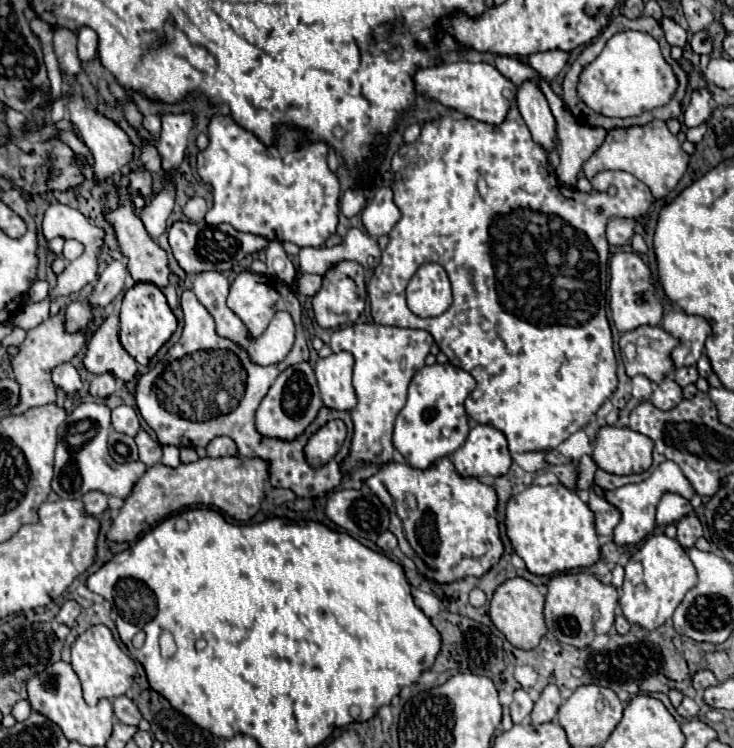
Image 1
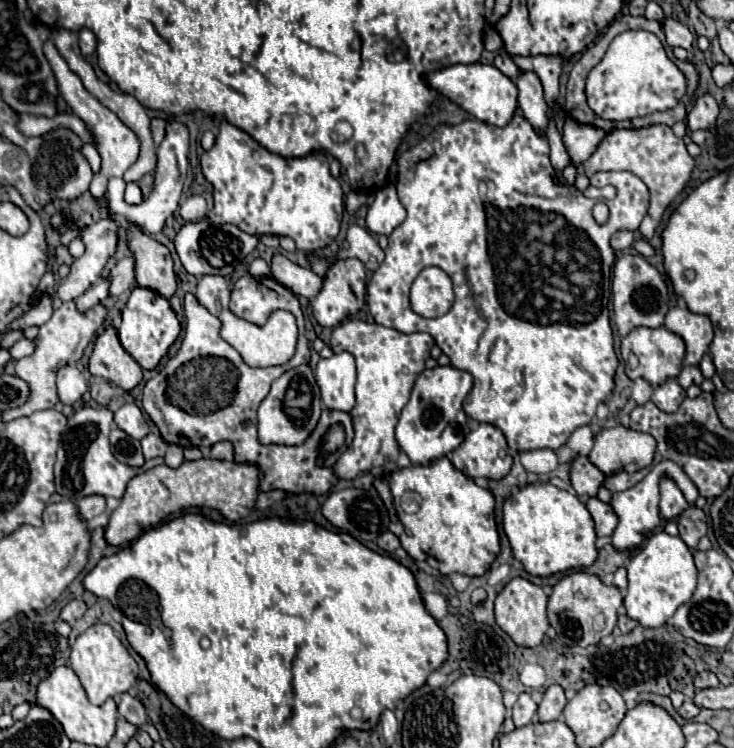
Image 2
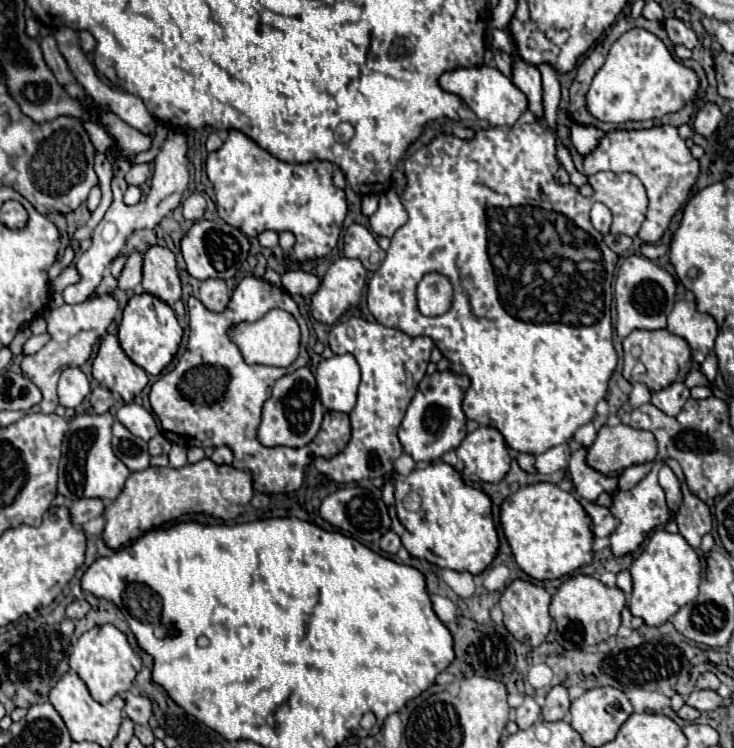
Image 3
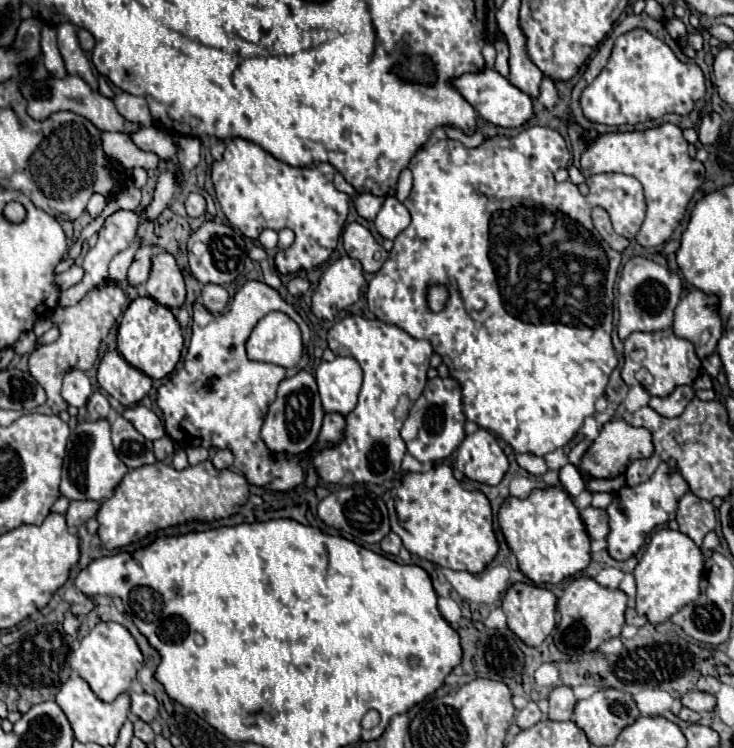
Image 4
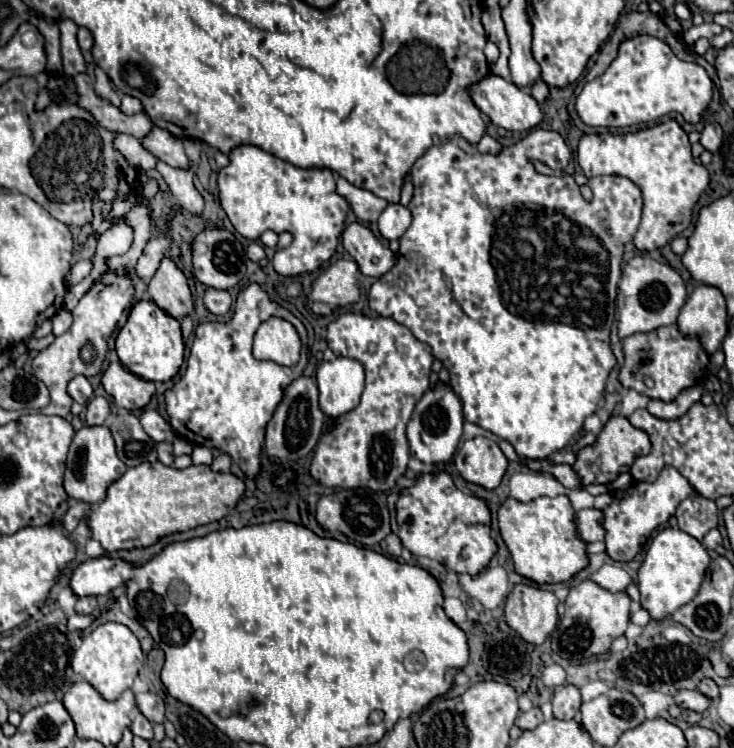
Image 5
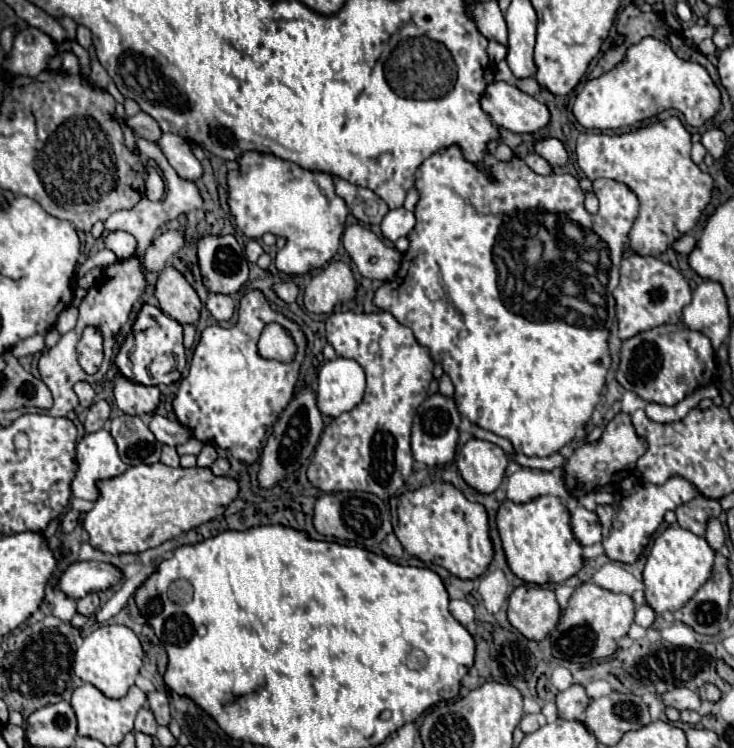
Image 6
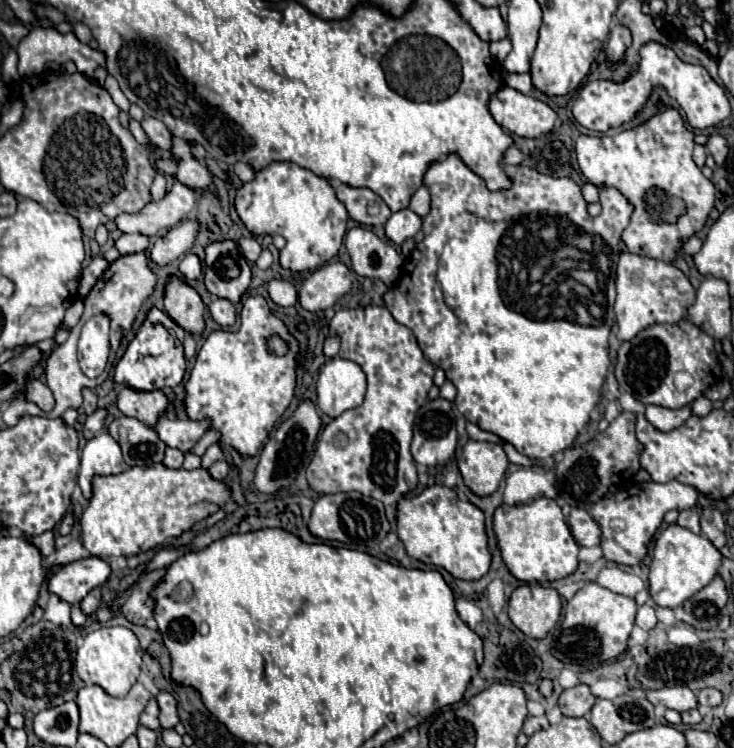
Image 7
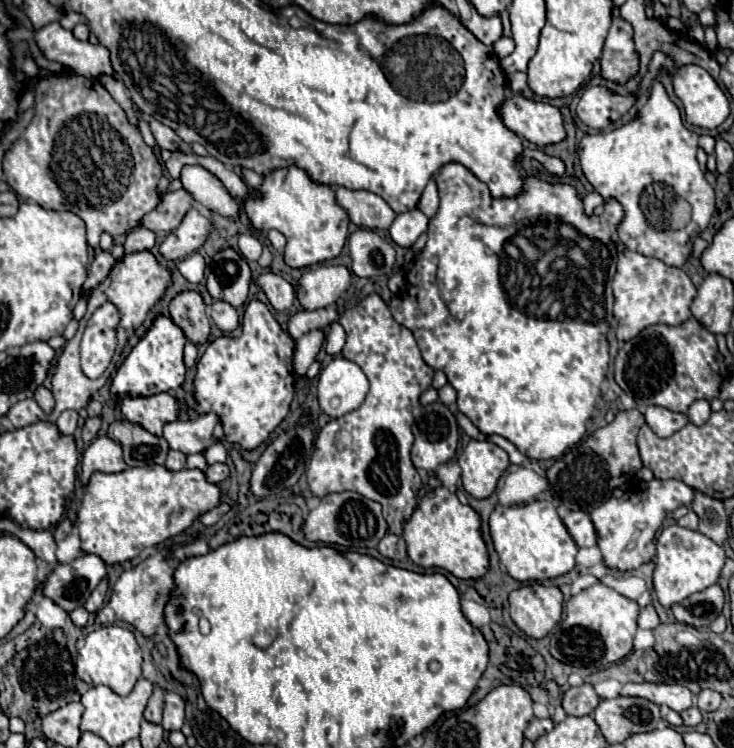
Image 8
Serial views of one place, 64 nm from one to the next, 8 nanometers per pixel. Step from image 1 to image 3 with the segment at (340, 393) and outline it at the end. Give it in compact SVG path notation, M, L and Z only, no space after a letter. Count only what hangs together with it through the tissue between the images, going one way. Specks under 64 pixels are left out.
M352 354L322 360L316 368L316 382L326 410L350 412L356 404L360 386L360 366Z

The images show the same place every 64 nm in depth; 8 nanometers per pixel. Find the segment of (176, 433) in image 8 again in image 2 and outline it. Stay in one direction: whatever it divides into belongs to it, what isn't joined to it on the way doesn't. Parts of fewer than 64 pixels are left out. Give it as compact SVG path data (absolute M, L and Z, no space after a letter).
M124 404L114 414L116 414L116 420L114 420L116 426L122 428L132 438L142 440L144 436L148 436L148 432L150 432L148 418L144 416L144 412L136 404Z

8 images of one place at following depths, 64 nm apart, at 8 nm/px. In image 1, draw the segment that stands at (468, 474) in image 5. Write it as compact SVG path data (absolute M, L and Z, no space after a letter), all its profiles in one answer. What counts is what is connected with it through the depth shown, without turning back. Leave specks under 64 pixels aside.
M478 424L470 430L468 438L466 438L466 444L460 446L454 454L452 454L452 462L456 466L456 470L462 474L462 476L474 476L474 478L482 478L486 474L498 478L498 476L504 476L508 470L510 470L510 464L512 464L512 458L510 458L510 452L508 452L508 444L506 444L506 436L492 428L490 424Z

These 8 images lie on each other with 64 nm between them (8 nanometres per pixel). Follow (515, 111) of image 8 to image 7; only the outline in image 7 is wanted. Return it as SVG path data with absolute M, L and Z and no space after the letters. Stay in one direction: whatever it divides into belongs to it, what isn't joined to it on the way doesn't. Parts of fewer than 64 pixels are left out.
M508 86L492 96L490 112L502 128L522 138L538 138L548 134L554 130L554 122L558 120L558 114L546 102Z

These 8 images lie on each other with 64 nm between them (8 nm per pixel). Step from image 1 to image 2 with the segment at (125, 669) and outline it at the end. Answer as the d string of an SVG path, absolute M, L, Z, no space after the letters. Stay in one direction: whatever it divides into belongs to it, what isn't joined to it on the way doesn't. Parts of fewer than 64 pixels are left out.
M108 624L90 626L86 632L82 632L76 638L70 656L70 668L80 678L88 694L88 700L98 706L104 704L104 700L108 698L128 692L136 684L136 676L138 676L136 660L130 656L128 648L122 644L122 640L114 634L114 630Z

